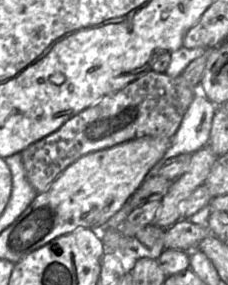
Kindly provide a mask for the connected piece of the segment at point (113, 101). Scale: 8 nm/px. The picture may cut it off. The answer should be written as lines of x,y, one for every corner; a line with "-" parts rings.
149,70
119,91
104,96
93,105
82,110
56,131
32,143
21,152
26,176
37,193
46,191
54,180
73,162
94,151
145,136
172,138
182,118
194,99
198,89
191,87
180,75
168,76
165,72

